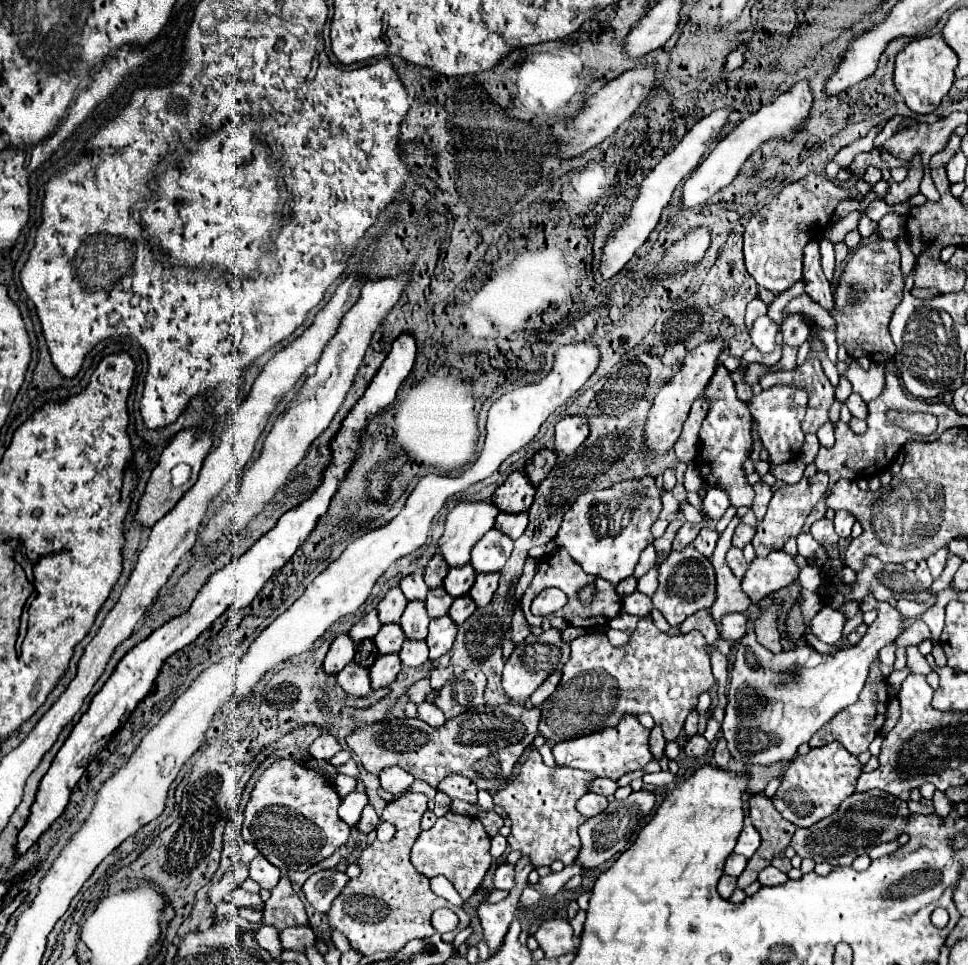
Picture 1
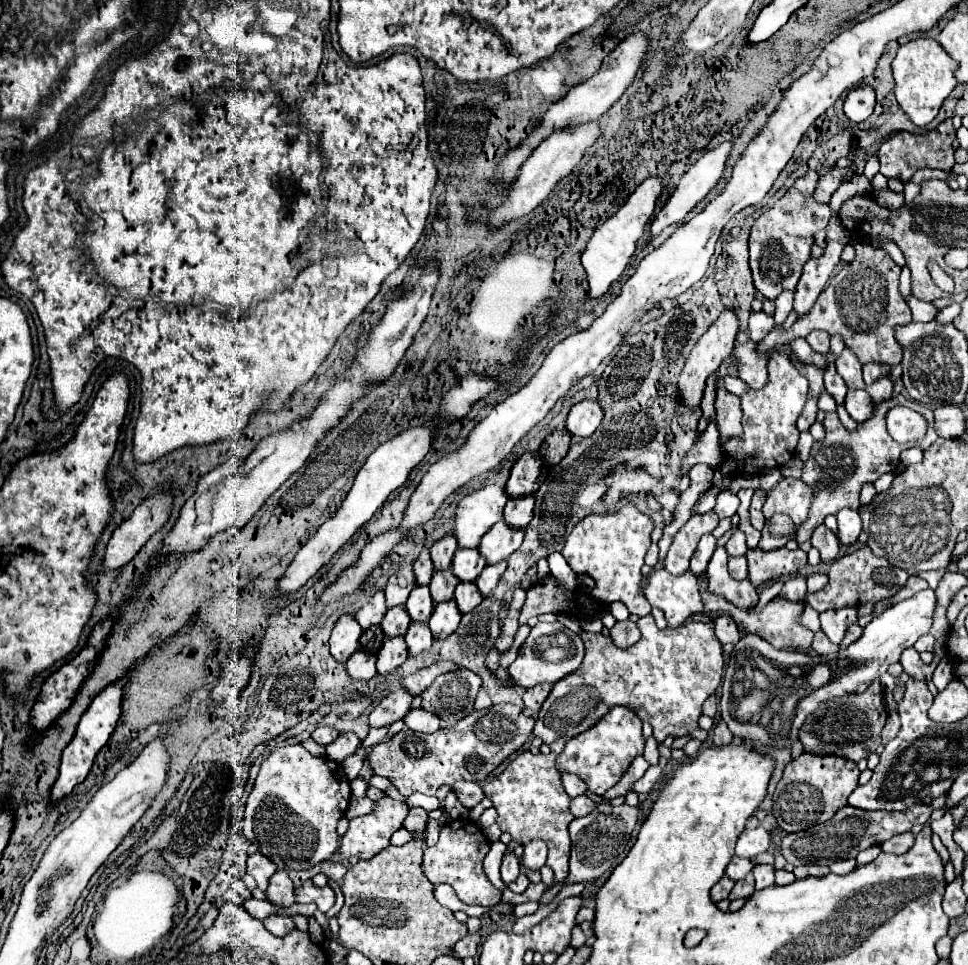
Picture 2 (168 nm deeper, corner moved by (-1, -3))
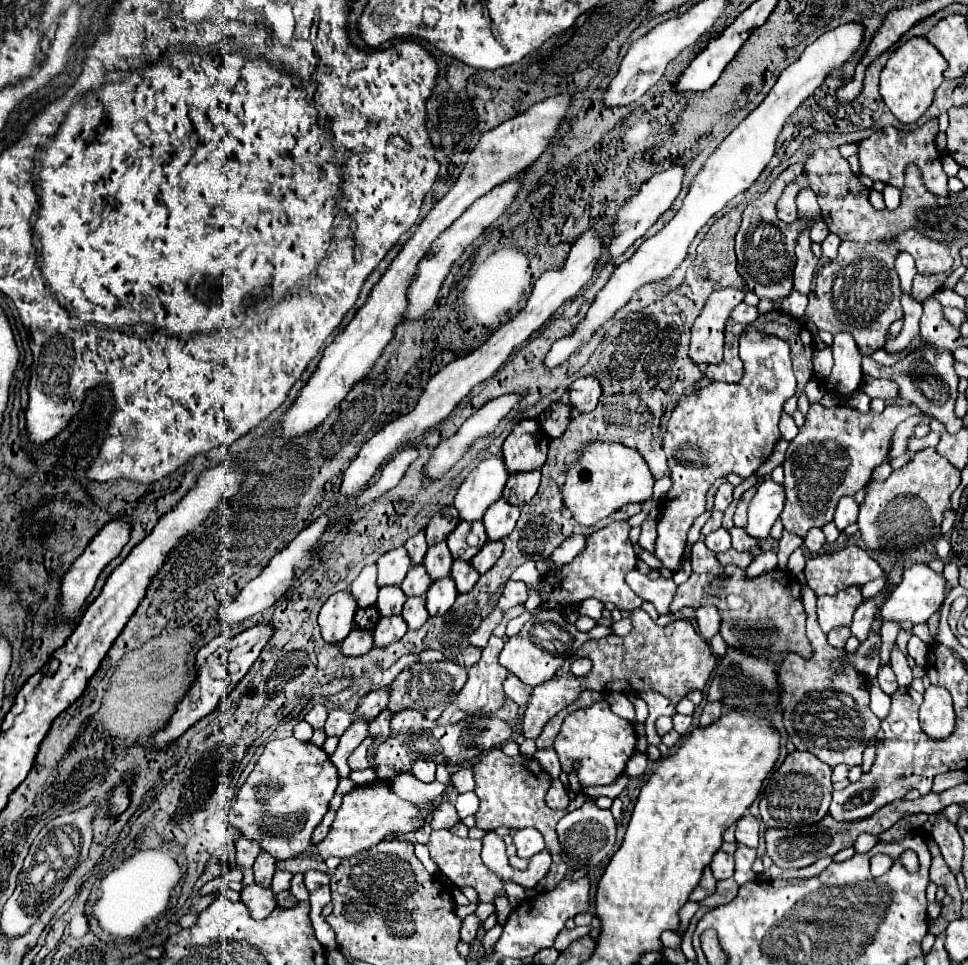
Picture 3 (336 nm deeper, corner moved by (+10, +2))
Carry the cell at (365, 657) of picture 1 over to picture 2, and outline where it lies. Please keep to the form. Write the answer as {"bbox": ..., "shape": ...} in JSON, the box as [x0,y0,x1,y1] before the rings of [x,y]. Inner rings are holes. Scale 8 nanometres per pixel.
{"bbox":[360,625,384,655],"shape":[[[378,625],[366,629],[362,633],[362,637],[360,637],[360,649],[364,649],[370,655],[376,655],[380,651],[382,643],[384,643],[384,633],[382,633],[382,629]]]}

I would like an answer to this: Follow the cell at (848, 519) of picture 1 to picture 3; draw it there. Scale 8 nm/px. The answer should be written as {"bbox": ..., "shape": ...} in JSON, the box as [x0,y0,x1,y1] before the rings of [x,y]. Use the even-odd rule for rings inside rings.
{"bbox":[833,496,859,530],"shape":[[[845,496],[845,498],[841,498],[841,502],[837,504],[833,522],[837,524],[839,530],[843,530],[843,528],[847,528],[849,524],[857,522],[857,514],[859,514],[859,504],[857,504],[851,496]]]}

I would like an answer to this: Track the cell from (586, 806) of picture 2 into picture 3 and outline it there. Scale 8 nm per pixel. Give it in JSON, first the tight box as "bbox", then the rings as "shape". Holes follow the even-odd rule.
{"bbox":[545,778,569,810],"shape":[[[559,778],[553,780],[551,788],[547,790],[547,794],[545,794],[545,802],[547,802],[547,806],[553,808],[553,810],[565,810],[565,808],[569,806],[567,790],[565,790],[565,786],[563,786],[563,782],[561,782]]]}

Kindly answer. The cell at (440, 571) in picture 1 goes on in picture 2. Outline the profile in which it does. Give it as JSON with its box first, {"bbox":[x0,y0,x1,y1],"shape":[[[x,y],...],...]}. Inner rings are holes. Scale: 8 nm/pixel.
{"bbox":[430,535,456,571],"shape":[[[452,535],[436,541],[430,549],[430,557],[432,557],[432,563],[434,563],[434,569],[436,571],[444,571],[452,565],[452,557],[456,553],[456,539]]]}

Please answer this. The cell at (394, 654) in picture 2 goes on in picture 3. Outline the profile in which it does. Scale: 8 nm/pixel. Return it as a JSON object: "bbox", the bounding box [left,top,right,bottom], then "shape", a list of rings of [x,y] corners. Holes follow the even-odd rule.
{"bbox":[375,616,409,646],"shape":[[[393,616],[393,618],[381,618],[379,624],[375,626],[375,646],[387,646],[395,640],[399,640],[409,628],[405,626],[405,622],[401,620],[401,616]]]}

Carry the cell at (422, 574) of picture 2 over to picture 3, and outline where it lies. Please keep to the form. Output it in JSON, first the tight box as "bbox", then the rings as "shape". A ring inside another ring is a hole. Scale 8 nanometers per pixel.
{"bbox":[405,532,427,564],"shape":[[[417,532],[415,536],[411,536],[407,542],[405,542],[405,548],[409,552],[409,558],[413,564],[419,564],[423,562],[425,558],[425,552],[427,552],[427,540],[425,540],[425,532]]]}

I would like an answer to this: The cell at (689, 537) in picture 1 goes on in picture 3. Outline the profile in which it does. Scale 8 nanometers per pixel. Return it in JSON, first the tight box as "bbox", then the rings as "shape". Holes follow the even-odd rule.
{"bbox":[655,326,795,570],"shape":[[[755,326],[743,328],[739,336],[739,358],[745,364],[745,374],[739,382],[727,384],[727,382],[711,382],[709,386],[701,388],[699,392],[687,392],[683,398],[679,398],[677,406],[671,412],[671,418],[667,422],[667,432],[663,436],[663,450],[667,454],[669,462],[669,478],[671,488],[661,504],[661,518],[657,520],[657,542],[655,542],[655,556],[663,562],[665,568],[677,570],[677,564],[683,556],[685,538],[693,524],[693,520],[705,512],[705,494],[707,488],[721,476],[735,472],[741,478],[749,478],[755,474],[755,470],[769,458],[773,452],[773,446],[781,438],[779,434],[779,418],[783,412],[783,404],[795,394],[795,376],[791,368],[791,348],[785,340],[771,336],[763,330],[757,330]]]}

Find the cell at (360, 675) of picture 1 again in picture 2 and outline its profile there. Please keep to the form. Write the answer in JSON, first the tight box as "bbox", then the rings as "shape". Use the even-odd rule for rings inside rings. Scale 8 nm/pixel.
{"bbox":[346,651,376,681],"shape":[[[356,651],[346,661],[346,671],[356,681],[368,681],[368,679],[372,679],[376,675],[376,657],[368,655],[364,651]]]}

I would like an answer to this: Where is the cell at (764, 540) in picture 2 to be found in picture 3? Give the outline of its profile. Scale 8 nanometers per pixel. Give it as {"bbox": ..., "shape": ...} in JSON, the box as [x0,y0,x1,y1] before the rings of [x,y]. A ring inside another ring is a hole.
{"bbox":[745,478,785,540],"shape":[[[771,478],[763,480],[749,502],[749,522],[745,530],[757,540],[767,538],[773,522],[779,518],[783,510],[783,504],[785,504],[783,486],[773,482]]]}

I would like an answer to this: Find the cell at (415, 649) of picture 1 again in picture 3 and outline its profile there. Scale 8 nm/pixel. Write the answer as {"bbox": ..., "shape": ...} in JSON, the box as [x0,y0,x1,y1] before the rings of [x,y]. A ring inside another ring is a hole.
{"bbox":[401,598,429,630],"shape":[[[407,598],[401,616],[405,618],[405,622],[407,622],[407,626],[411,630],[421,628],[425,624],[425,620],[429,618],[429,612],[427,612],[427,606],[425,606],[425,598]]]}

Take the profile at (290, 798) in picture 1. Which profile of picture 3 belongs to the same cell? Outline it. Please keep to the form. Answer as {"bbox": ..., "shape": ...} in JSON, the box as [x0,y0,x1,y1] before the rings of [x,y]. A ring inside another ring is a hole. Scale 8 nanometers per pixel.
{"bbox":[229,738,339,860],"shape":[[[297,738],[267,742],[259,762],[233,800],[229,822],[247,838],[253,838],[275,860],[289,860],[305,852],[315,826],[329,810],[339,776],[325,750]]]}

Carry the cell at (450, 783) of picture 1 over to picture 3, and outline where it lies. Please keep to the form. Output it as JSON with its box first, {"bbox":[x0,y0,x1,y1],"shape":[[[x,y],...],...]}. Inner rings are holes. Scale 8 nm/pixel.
{"bbox":[451,768,475,792],"shape":[[[471,768],[457,770],[455,774],[451,774],[451,780],[453,780],[453,786],[459,792],[469,792],[469,790],[475,788],[475,780],[473,780],[473,770]]]}

